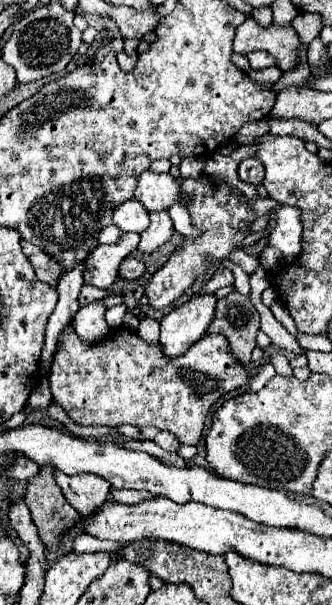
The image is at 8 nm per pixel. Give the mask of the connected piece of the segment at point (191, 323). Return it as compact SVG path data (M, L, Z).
M195 293L185 303L171 309L171 313L161 319L161 337L163 351L169 357L185 353L195 341L199 341L211 321L215 319L217 297L215 293Z

